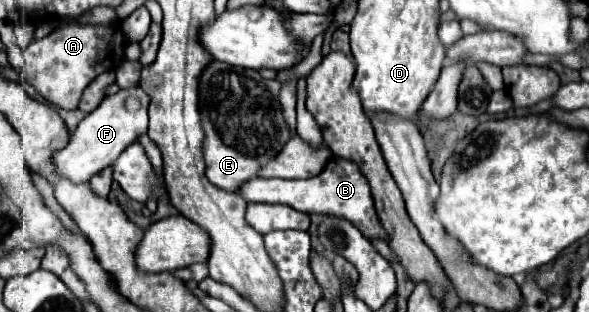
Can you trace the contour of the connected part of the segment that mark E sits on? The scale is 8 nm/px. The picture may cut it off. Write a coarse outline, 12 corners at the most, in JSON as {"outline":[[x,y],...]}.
{"outline":[[212,60],[198,88],[208,180],[236,190],[290,140],[280,82]]}

